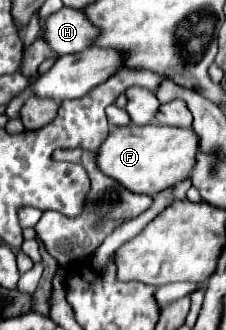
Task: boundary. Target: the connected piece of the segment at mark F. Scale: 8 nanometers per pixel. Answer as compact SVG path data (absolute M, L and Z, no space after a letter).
M129 123L125 127L111 127L109 135L97 149L95 161L101 173L115 179L125 189L143 195L155 195L191 175L197 145L199 139L191 129L163 127L153 123L139 127Z

